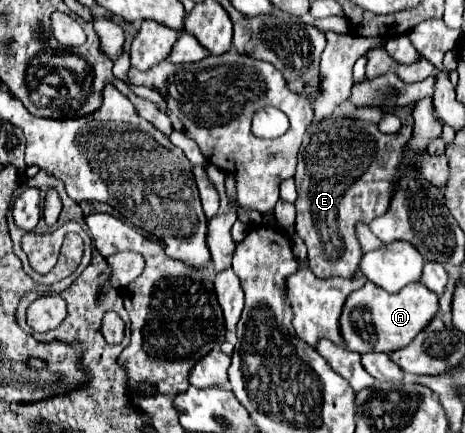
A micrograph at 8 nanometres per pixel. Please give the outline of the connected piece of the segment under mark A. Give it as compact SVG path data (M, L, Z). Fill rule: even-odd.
M367 282L361 290L355 290L347 298L341 314L341 334L345 338L347 350L353 350L357 354L365 354L365 352L391 354L399 348L405 348L433 320L437 310L439 310L437 294L433 294L421 282L405 286L399 294L389 294L383 288Z

